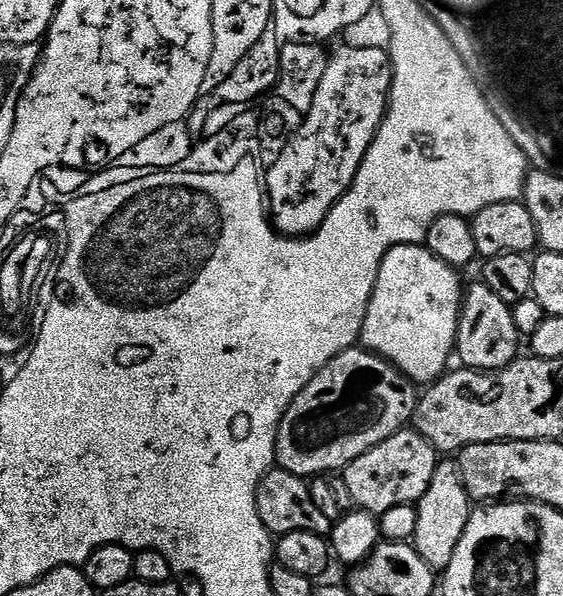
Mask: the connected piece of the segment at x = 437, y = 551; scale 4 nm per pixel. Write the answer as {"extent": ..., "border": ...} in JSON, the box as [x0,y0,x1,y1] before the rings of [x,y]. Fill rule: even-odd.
{"extent":[413,462,473,570],"border":[[[440,462],[435,468],[433,482],[429,482],[429,490],[425,490],[417,505],[417,530],[413,546],[417,554],[425,558],[428,566],[436,570],[446,570],[449,562],[453,562],[457,542],[461,542],[461,534],[465,534],[465,526],[472,511],[473,501],[463,485],[458,463]]]}

